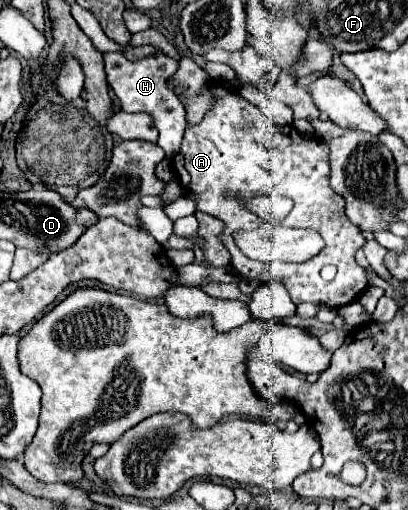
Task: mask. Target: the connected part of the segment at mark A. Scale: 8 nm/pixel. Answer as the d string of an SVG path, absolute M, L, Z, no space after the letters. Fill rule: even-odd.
M215 80L209 86L209 92L213 94L213 104L199 124L189 124L185 128L181 150L173 156L173 166L181 186L197 194L197 210L213 214L225 222L223 240L231 252L231 266L243 278L279 278L289 290L293 304L319 302L337 308L353 302L367 288L365 270L353 258L365 244L365 238L361 236L361 230L347 220L345 200L329 186L329 148L323 140L301 136L293 126L275 126L271 120L263 118L257 106L241 98L239 90L227 86L223 80ZM257 194L291 196L295 202L295 214L287 216L287 226L319 232L325 240L325 248L307 262L283 264L283 276L271 276L269 264L247 258L237 248L233 232L259 228L263 220L245 210L233 196L251 198ZM325 264L337 266L333 282L325 282L319 276L319 270Z

